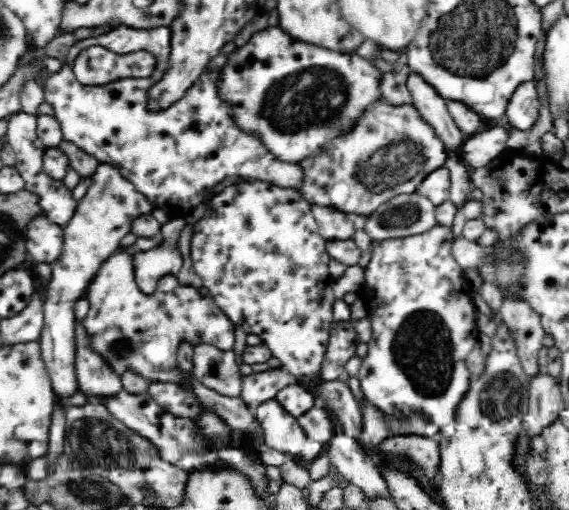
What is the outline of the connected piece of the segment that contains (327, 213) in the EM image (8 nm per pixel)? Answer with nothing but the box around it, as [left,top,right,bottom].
[310,203,354,241]

